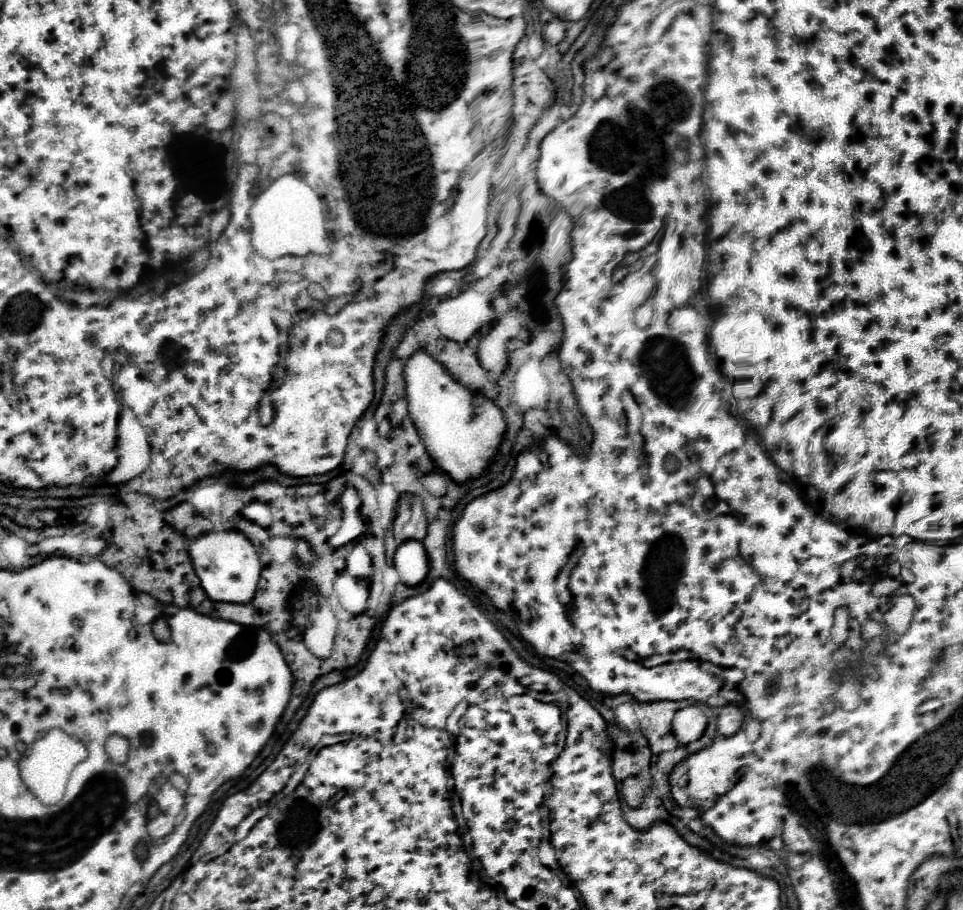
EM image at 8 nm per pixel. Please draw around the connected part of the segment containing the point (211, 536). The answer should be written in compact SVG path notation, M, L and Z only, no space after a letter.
M226 529L226 531L210 531L204 535L198 535L188 543L188 557L200 579L200 587L204 589L210 601L244 605L254 599L256 587L260 581L262 563L256 553L256 547L242 531Z

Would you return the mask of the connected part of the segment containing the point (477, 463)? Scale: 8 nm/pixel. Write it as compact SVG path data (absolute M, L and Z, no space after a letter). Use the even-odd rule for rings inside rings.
M416 351L404 369L408 411L420 439L434 465L448 473L454 483L464 483L482 475L506 433L502 411L482 393L474 393L460 385L434 357L426 351Z

